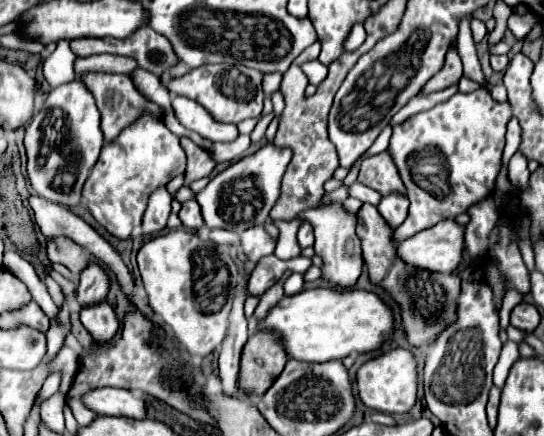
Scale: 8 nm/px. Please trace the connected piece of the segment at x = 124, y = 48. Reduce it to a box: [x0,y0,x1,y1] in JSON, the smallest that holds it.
[70,26,180,78]

